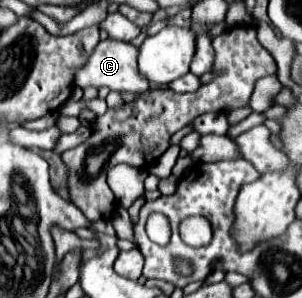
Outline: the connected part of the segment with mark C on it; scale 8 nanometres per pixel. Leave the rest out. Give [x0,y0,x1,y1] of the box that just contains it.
[73,39,149,93]

